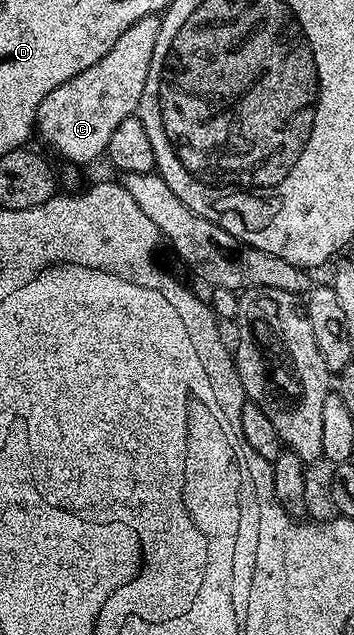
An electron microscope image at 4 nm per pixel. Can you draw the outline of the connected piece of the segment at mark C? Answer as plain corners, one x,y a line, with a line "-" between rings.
157,16
139,18
119,34
119,42
115,42
95,66
87,66
87,70
75,74
63,82
63,86
55,86
55,90
43,98
37,111
35,132
45,139
47,147
54,148
63,159
73,164
89,164
105,156
105,147
111,142
111,134
115,134
115,126
140,109
160,25

